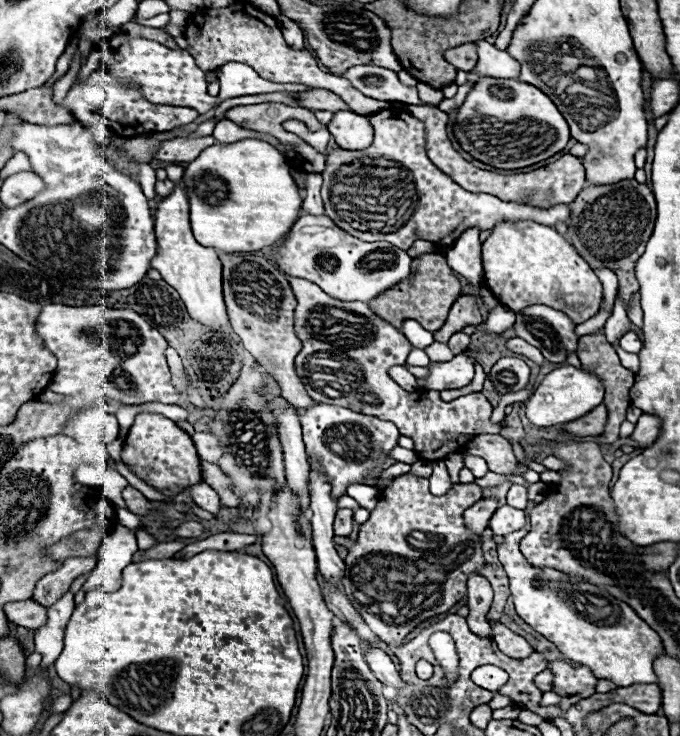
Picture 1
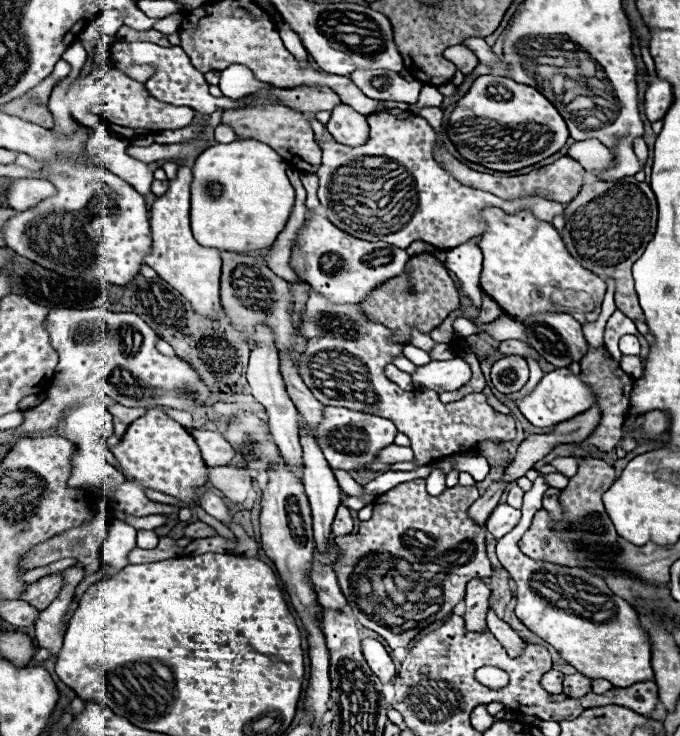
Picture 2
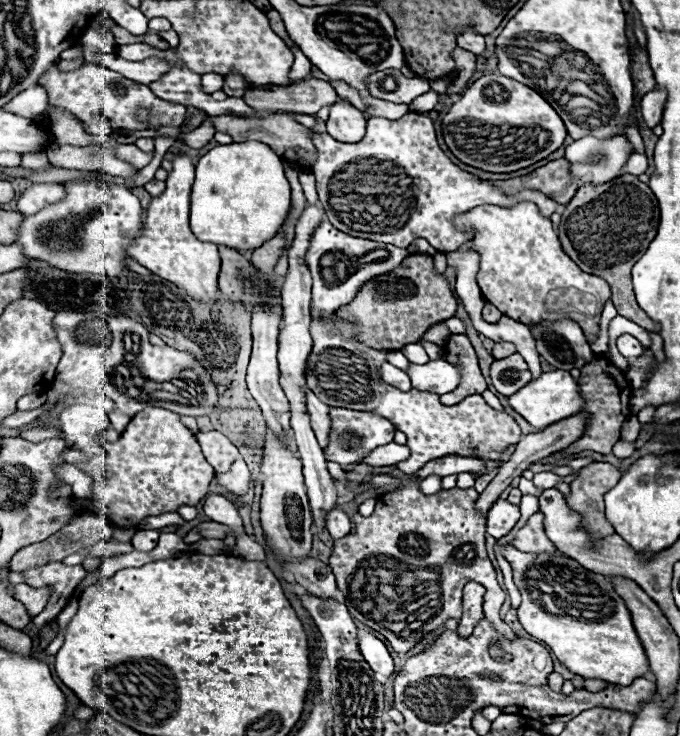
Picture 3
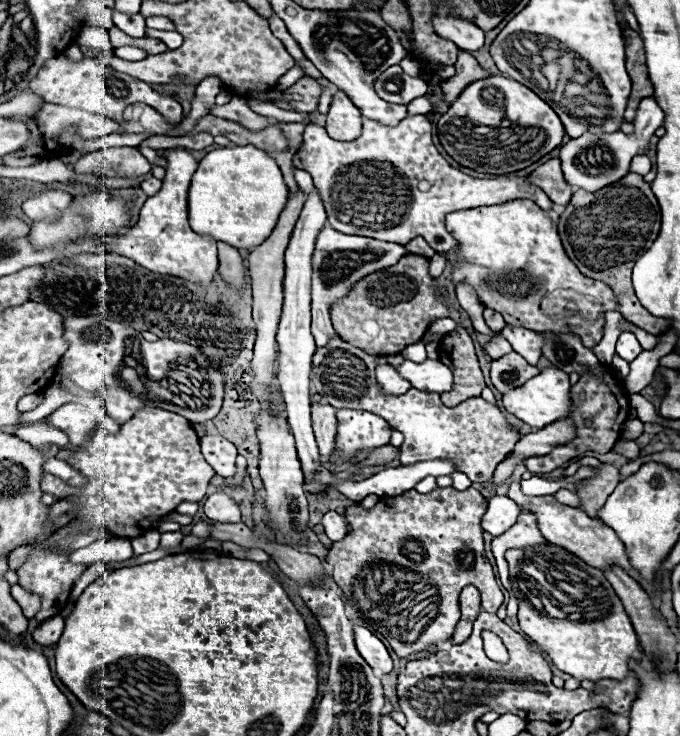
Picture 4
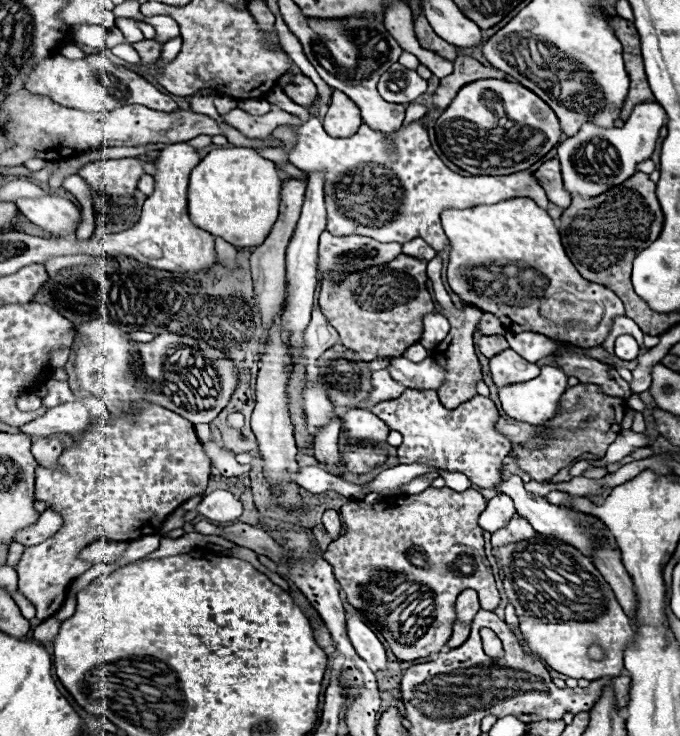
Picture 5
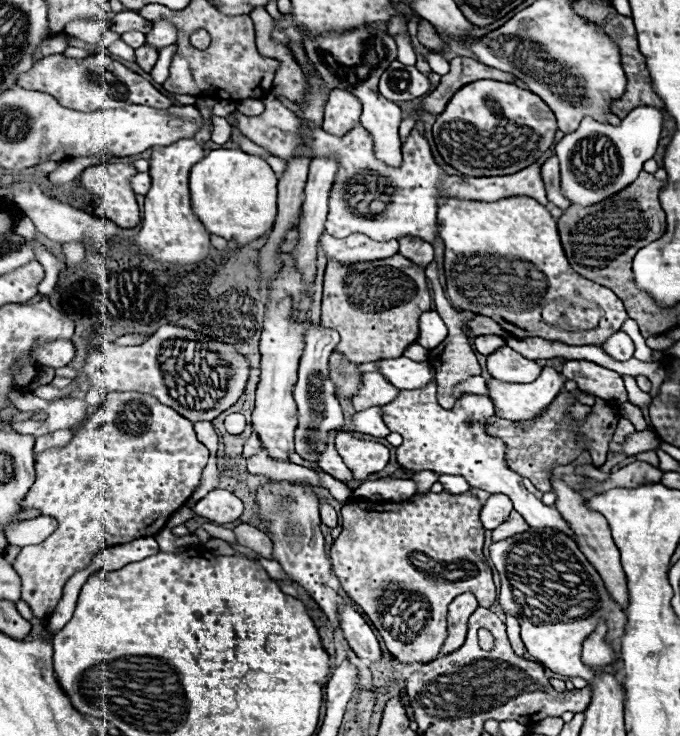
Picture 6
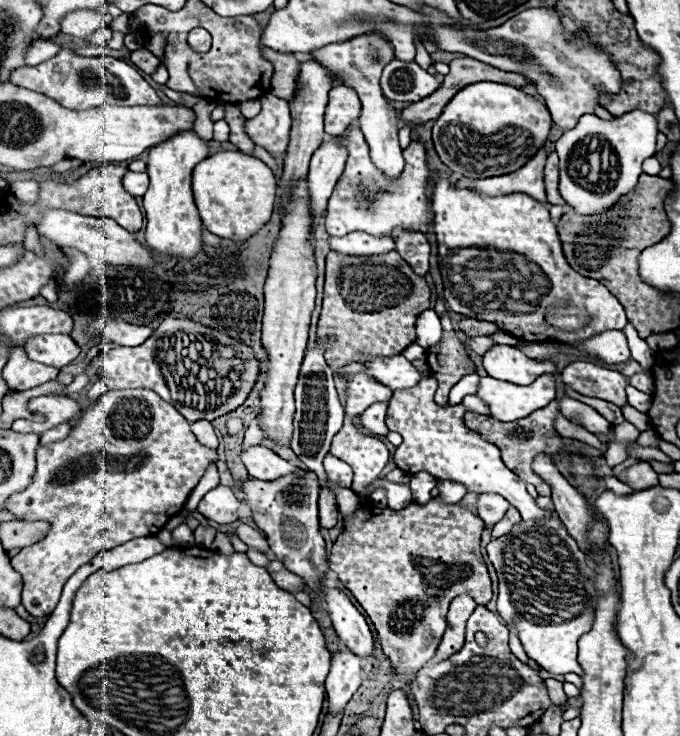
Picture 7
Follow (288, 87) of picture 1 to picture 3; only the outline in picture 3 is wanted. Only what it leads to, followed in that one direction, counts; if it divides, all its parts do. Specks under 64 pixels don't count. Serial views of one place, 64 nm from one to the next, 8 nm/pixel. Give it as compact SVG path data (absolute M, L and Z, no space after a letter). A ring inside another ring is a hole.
M232 72L224 78L224 88L222 90L230 96L244 96L244 92L248 90L248 82L240 74Z

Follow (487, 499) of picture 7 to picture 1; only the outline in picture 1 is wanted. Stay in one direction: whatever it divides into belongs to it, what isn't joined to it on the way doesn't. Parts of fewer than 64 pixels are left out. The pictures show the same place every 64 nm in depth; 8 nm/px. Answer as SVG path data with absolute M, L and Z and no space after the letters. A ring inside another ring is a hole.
M508 504L500 506L490 518L490 528L498 536L506 536L514 530L520 530L522 526L524 526L524 510L516 510Z

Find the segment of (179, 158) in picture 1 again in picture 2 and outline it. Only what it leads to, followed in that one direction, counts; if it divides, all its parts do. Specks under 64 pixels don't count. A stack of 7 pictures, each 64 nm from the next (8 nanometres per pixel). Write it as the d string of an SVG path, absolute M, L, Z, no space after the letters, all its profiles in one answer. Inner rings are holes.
M192 140L192 142L168 144L168 146L152 144L150 148L128 146L126 152L128 152L128 156L132 156L132 158L136 158L136 160L144 160L144 164L150 164L150 162L156 162L156 160L174 160L174 158L198 156L198 154L204 150L206 144L208 144L206 140Z

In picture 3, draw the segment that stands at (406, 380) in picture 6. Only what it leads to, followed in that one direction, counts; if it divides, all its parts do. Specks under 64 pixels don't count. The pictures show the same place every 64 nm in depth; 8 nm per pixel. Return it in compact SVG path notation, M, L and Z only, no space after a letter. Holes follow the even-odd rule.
M430 360L426 364L410 364L406 372L412 380L412 386L424 392L446 394L446 392L452 392L460 382L458 368L444 360Z

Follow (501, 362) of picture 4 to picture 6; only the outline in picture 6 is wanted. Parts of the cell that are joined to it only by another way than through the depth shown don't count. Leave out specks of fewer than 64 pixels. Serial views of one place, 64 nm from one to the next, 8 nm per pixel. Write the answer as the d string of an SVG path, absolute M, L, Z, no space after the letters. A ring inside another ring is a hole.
M502 346L488 356L486 368L492 374L492 378L518 384L528 384L536 380L536 376L540 376L540 372L544 370L540 364L536 364L534 360L526 360L508 346Z

